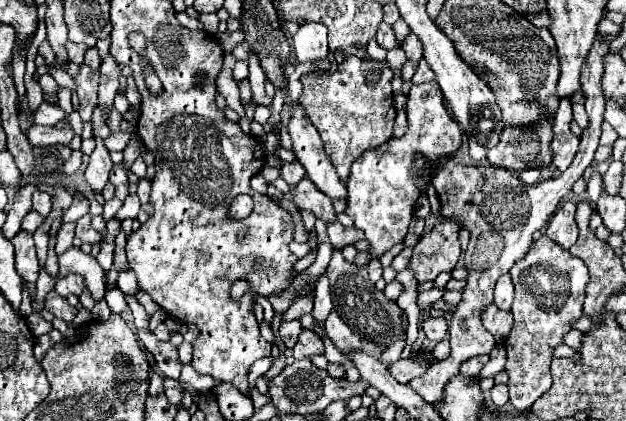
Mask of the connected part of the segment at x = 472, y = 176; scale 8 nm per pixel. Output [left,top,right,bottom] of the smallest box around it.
[409,33,609,405]

